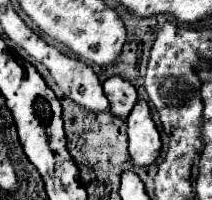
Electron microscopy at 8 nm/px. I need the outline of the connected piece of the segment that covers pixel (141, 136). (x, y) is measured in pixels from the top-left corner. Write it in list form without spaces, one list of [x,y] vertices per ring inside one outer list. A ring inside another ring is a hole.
[[[139,99],[127,117],[127,137],[131,161],[139,167],[151,165],[161,151],[161,137],[151,119],[149,105]]]

